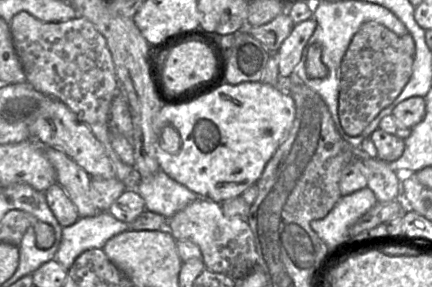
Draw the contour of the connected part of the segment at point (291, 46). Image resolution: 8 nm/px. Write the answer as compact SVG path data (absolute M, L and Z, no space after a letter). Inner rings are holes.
M314 18L294 25L290 35L277 51L280 79L291 77L300 62L305 45L316 29L316 25L317 22Z

